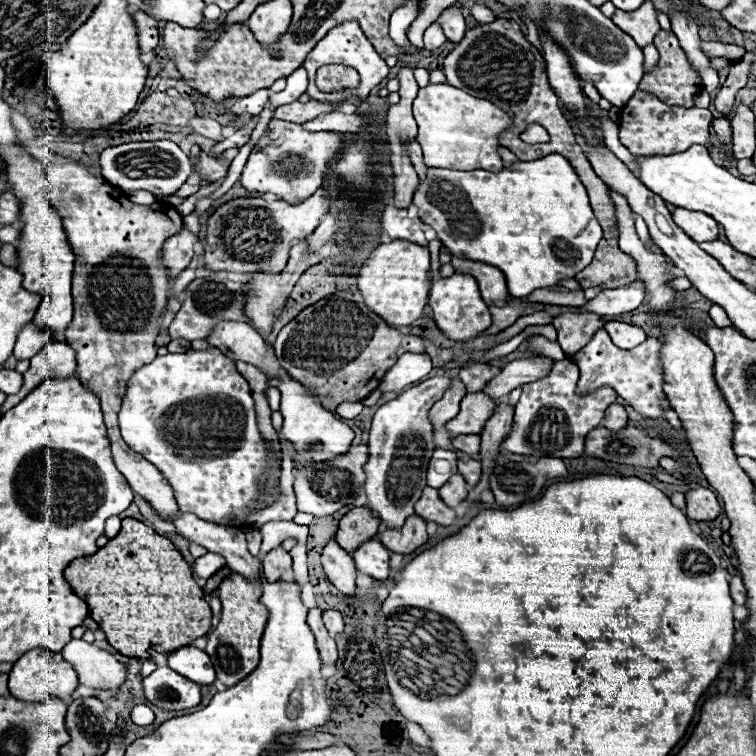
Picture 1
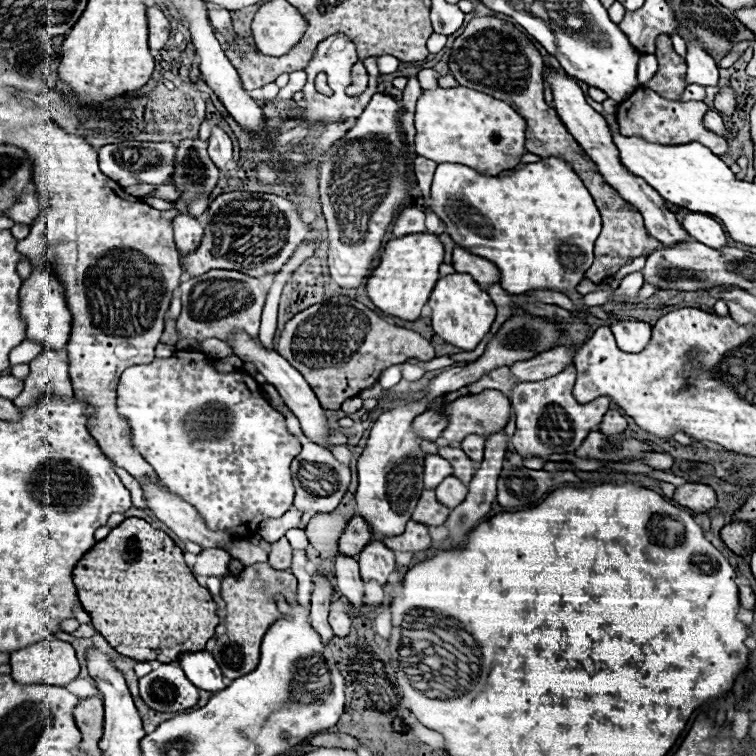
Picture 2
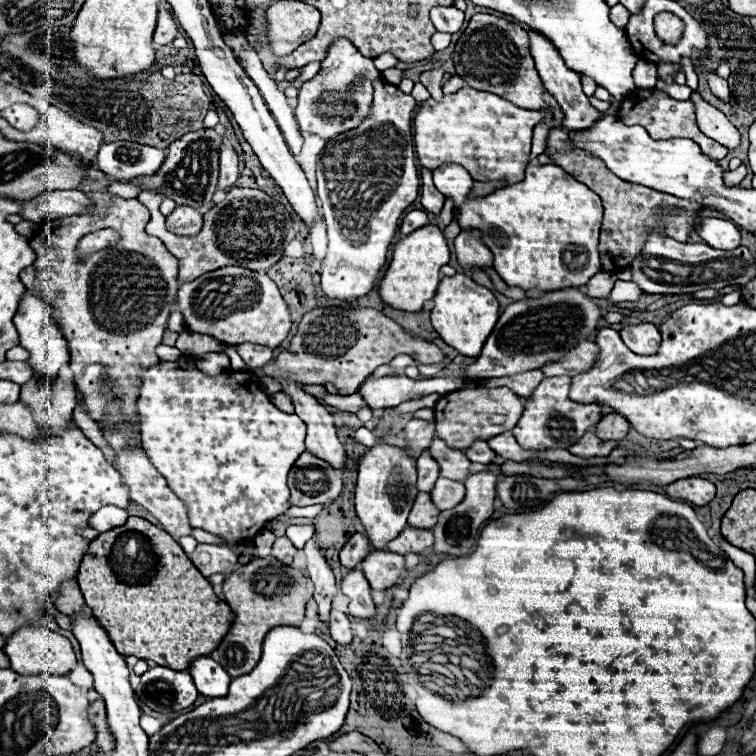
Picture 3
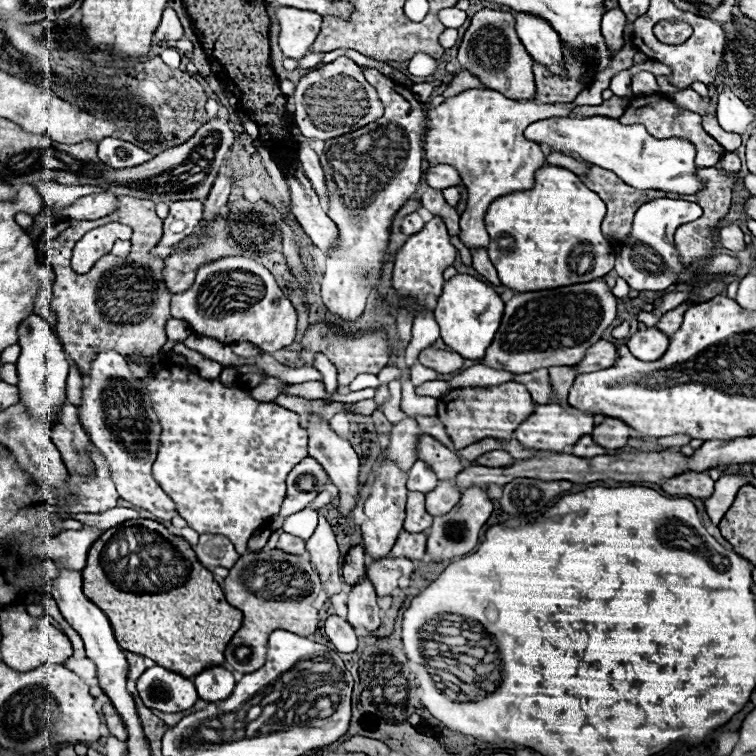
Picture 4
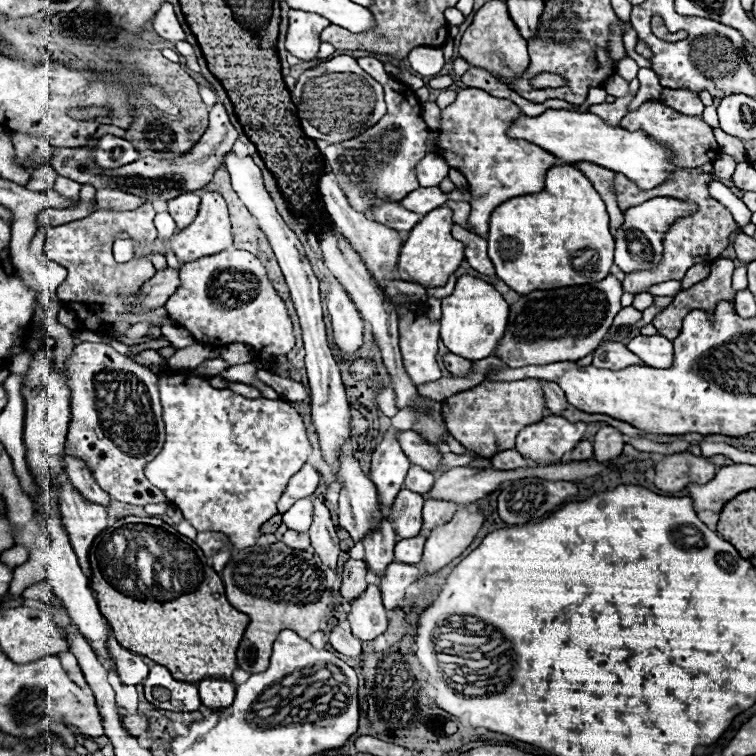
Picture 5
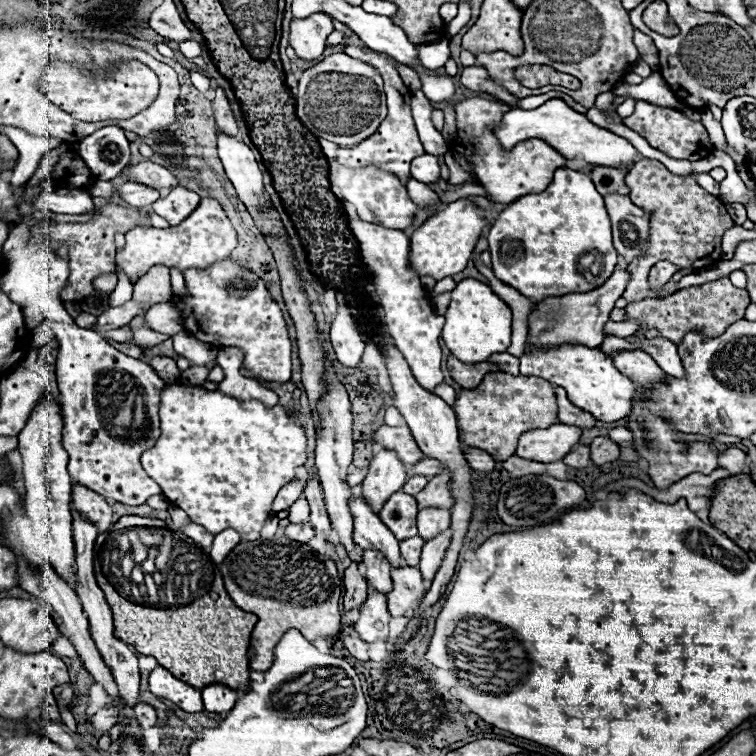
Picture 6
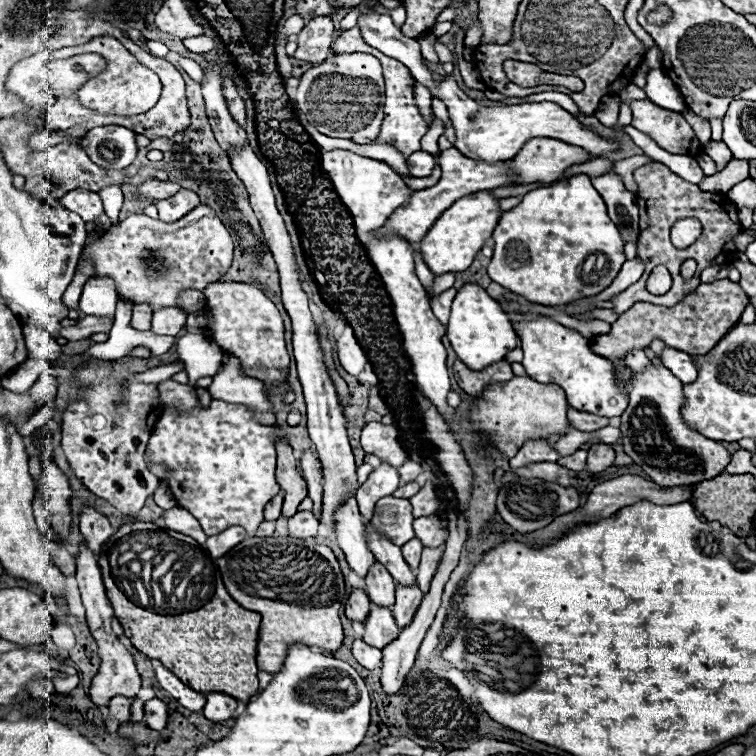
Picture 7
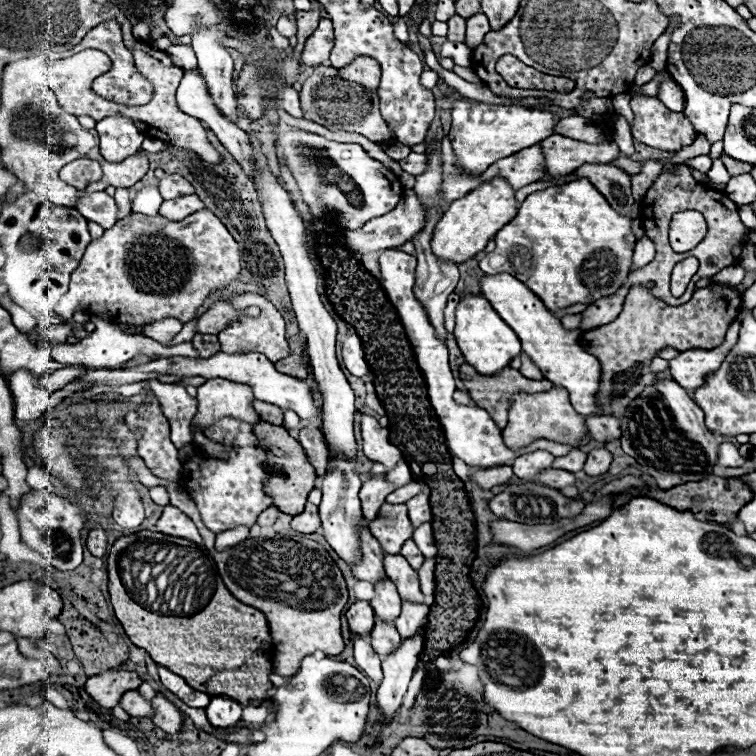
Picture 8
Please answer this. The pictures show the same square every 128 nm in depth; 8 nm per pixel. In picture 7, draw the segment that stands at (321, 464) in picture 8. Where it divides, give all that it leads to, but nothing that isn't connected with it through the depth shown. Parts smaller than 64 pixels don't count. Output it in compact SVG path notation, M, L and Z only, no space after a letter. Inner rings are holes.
M306 450L300 458L300 466L304 470L304 478L308 482L308 496L314 500L312 512L320 518L322 512L322 466L312 450Z

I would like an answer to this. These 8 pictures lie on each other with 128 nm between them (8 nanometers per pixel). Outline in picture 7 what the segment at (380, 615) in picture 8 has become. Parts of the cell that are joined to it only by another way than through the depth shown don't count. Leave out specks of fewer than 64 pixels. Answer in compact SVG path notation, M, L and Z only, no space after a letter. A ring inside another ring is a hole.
M374 562L368 570L368 576L366 576L366 584L368 584L368 596L370 596L370 602L378 604L378 606L388 606L392 608L394 602L396 602L396 584L392 580L392 576L388 574L388 570L380 564L380 562Z

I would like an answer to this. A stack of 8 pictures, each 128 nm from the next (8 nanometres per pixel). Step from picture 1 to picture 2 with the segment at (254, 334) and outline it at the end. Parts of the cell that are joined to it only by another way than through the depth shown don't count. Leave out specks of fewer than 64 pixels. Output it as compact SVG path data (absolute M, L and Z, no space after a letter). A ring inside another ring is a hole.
M244 332L236 334L230 342L228 342L232 348L234 348L234 354L242 360L248 360L248 362L254 362L260 370L260 374L264 374L264 378L280 392L284 404L292 410L292 414L300 420L300 426L302 426L302 432L304 436L308 436L310 442L316 442L328 450L334 450L332 442L330 442L330 424L328 424L328 418L324 414L324 408L320 406L316 394L312 392L312 388L308 386L308 382L304 380L304 376L292 366L288 364L276 350L266 350L260 342L254 342L252 338L248 338Z

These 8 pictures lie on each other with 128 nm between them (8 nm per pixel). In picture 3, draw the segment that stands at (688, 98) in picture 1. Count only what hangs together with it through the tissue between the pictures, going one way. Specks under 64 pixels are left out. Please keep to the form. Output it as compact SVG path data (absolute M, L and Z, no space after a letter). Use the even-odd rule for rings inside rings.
M658 62L658 78L660 80L666 80L666 82L672 82L674 80L674 74L680 70L678 64L666 64L666 62Z

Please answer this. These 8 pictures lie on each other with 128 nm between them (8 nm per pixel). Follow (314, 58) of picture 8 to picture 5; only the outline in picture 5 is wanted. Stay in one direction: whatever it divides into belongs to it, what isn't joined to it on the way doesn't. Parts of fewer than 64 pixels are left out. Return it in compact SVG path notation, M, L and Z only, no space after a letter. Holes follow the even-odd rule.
M290 10L288 18L290 26L286 36L286 50L300 60L316 58L320 48L320 34L330 26L330 22L324 16L300 10Z

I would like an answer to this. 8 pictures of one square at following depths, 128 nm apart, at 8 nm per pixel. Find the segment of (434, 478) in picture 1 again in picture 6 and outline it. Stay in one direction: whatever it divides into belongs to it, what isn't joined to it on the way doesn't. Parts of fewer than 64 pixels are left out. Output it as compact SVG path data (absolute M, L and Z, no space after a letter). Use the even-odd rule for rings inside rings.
M412 476L412 478L408 478L408 482L404 484L402 492L414 496L414 494L418 494L426 484L428 484L428 478L426 478L426 476Z

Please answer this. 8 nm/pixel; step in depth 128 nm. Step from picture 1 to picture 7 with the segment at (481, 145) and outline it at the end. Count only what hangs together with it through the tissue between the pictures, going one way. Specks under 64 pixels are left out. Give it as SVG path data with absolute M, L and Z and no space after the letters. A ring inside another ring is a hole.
M534 138L512 158L512 168L518 174L518 180L512 184L530 184L530 182L554 182L574 164L592 160L592 154L560 142L556 138Z

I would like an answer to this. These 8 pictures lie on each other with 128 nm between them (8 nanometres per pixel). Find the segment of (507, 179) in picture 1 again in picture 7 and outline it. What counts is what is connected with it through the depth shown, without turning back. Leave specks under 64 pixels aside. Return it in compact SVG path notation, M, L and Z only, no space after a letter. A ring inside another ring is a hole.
M420 150L420 152L416 152L416 154L410 154L408 160L406 160L406 164L408 164L408 170L410 170L412 176L416 176L416 178L426 178L426 176L432 174L432 168L434 168L436 160L434 160L432 154ZM578 174L554 186L528 192L516 208L502 214L492 238L496 240L496 248L486 268L488 276L506 290L542 306L560 306L602 292L612 284L612 280L620 272L622 262L626 262L620 230L610 220L604 200L594 190L586 174Z

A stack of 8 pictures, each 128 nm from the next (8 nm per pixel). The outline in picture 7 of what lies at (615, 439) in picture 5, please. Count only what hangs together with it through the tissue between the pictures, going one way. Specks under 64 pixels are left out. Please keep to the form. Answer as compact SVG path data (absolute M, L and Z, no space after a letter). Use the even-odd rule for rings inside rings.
M596 444L588 450L588 464L586 470L596 474L602 472L606 468L610 468L614 464L614 450L608 444Z

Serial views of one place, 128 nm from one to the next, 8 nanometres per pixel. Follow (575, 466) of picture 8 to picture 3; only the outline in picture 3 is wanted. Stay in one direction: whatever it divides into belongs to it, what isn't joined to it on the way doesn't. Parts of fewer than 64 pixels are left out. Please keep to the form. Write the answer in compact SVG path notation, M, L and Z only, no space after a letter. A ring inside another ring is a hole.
M586 432L580 438L580 442L576 442L568 450L580 458L594 458L594 456L608 456L616 446L618 442L606 442L606 440L600 440L594 432Z

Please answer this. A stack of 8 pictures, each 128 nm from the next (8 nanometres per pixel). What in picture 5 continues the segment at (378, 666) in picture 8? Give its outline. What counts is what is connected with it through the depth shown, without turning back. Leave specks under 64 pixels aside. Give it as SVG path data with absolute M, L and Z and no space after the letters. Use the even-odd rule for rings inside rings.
M338 624L330 632L330 644L336 652L346 654L346 656L358 656L362 652L362 642L350 634L348 624Z

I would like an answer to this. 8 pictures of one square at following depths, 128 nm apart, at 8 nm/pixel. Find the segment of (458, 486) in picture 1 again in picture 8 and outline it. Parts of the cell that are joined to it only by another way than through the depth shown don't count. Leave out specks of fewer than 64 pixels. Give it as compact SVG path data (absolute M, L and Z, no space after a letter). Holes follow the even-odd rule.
M430 522L420 524L420 526L414 530L412 540L418 544L418 548L422 550L424 558L434 558L434 556L436 556L436 544L434 544L434 536L432 536L432 526L430 526Z

